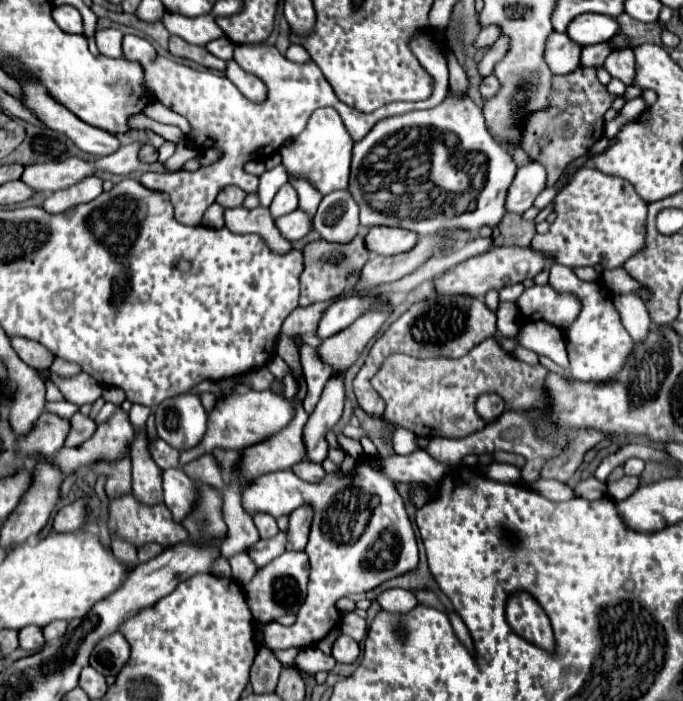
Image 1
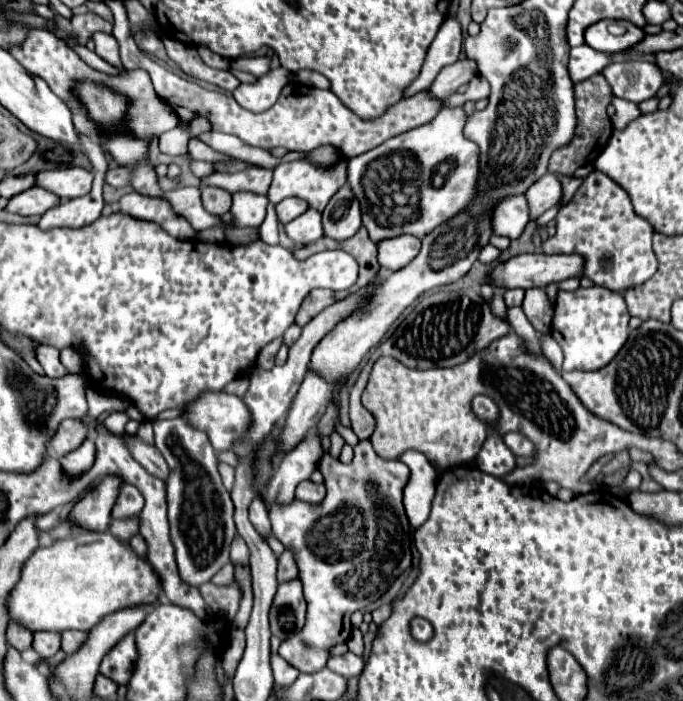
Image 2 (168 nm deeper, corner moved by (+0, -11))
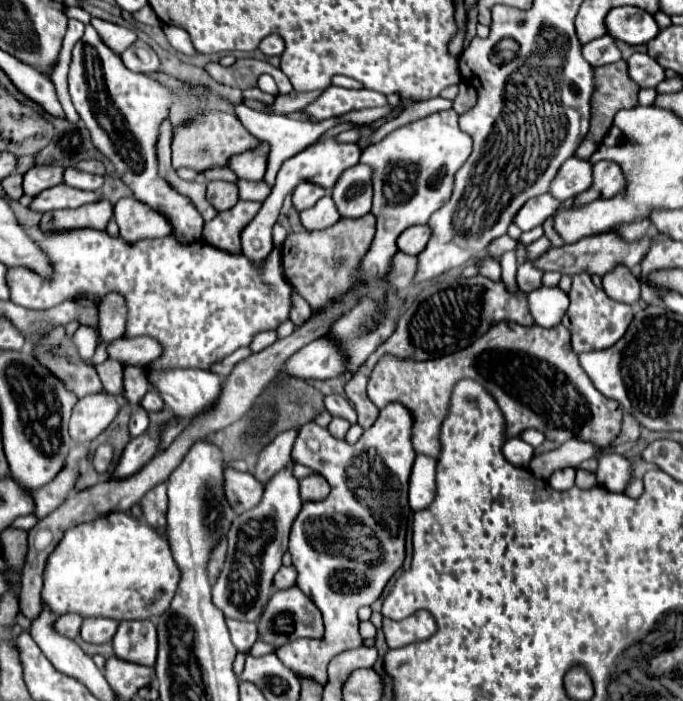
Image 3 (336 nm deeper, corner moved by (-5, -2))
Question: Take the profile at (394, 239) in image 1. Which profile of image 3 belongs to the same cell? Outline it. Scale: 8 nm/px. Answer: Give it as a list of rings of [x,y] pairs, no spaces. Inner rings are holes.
[[[410,226],[398,236],[396,244],[398,244],[400,252],[416,256],[426,248],[428,238],[430,238],[430,228],[428,226]]]

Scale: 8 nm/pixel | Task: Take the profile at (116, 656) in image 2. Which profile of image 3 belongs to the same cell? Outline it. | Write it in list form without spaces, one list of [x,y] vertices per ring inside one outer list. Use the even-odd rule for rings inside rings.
[[[150,620],[120,622],[112,638],[112,648],[120,660],[140,666],[154,666],[158,648],[156,626]]]

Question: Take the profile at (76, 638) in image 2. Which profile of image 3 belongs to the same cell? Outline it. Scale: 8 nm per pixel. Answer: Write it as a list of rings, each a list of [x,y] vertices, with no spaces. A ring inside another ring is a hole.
[[[84,618],[80,636],[84,642],[104,644],[104,642],[112,640],[116,628],[118,628],[118,622],[114,622],[110,618]]]

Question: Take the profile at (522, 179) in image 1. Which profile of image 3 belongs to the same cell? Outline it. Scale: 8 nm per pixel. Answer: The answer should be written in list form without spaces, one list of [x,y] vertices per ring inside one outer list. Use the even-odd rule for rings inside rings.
[[[568,158],[558,174],[554,176],[554,180],[550,182],[548,192],[560,200],[566,202],[570,198],[574,198],[578,192],[584,192],[592,182],[592,166],[590,162],[582,162],[578,158]]]

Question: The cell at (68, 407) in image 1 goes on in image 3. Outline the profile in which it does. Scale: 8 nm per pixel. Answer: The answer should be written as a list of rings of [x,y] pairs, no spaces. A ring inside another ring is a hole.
[[[124,366],[124,400],[130,406],[138,406],[148,392],[148,378],[142,366]]]

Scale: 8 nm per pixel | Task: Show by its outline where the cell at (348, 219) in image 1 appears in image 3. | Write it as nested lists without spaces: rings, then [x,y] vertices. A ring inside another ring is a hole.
[[[352,166],[338,178],[338,186],[330,192],[342,218],[362,218],[370,212],[372,206],[372,186],[370,186],[370,168]]]

